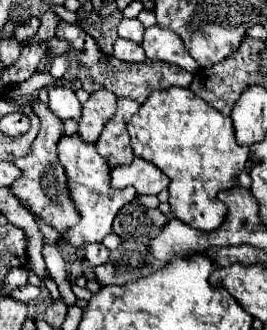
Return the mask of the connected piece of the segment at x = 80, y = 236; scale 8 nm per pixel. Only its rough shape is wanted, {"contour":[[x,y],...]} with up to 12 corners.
{"contour":[[79,134],[59,158],[81,214],[63,240],[101,242],[137,192],[113,188],[109,162]]}

